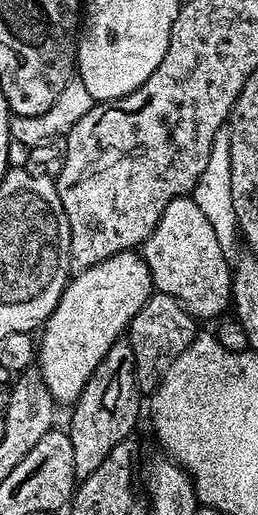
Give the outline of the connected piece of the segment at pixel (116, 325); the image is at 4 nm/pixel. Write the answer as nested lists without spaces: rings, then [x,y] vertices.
[[[135,250],[120,251],[114,257],[106,257],[106,261],[85,271],[77,271],[69,278],[58,305],[42,324],[42,330],[38,335],[40,376],[42,381],[46,381],[46,389],[50,389],[53,400],[57,404],[75,404],[82,389],[86,389],[86,381],[90,381],[90,373],[98,369],[110,345],[114,345],[127,332],[128,326],[132,324],[132,318],[136,316],[138,309],[142,309],[142,305],[146,305],[146,301],[153,293],[150,269]]]

